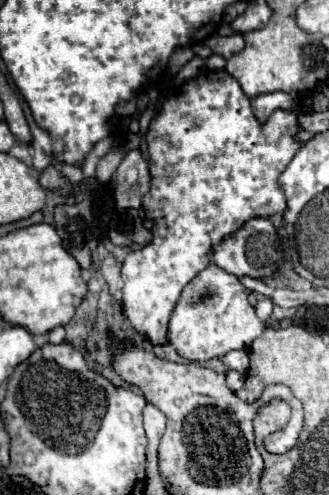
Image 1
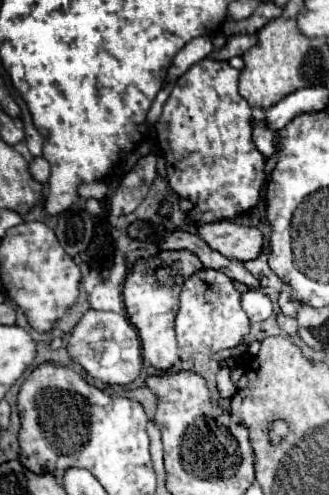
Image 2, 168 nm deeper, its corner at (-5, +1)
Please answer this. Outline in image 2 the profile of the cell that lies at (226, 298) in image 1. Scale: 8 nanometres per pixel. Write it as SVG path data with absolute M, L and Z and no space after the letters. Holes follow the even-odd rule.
M201 269L185 279L175 321L177 341L185 353L211 355L221 349L235 347L249 333L249 319L241 307L241 293L233 281L215 269Z

